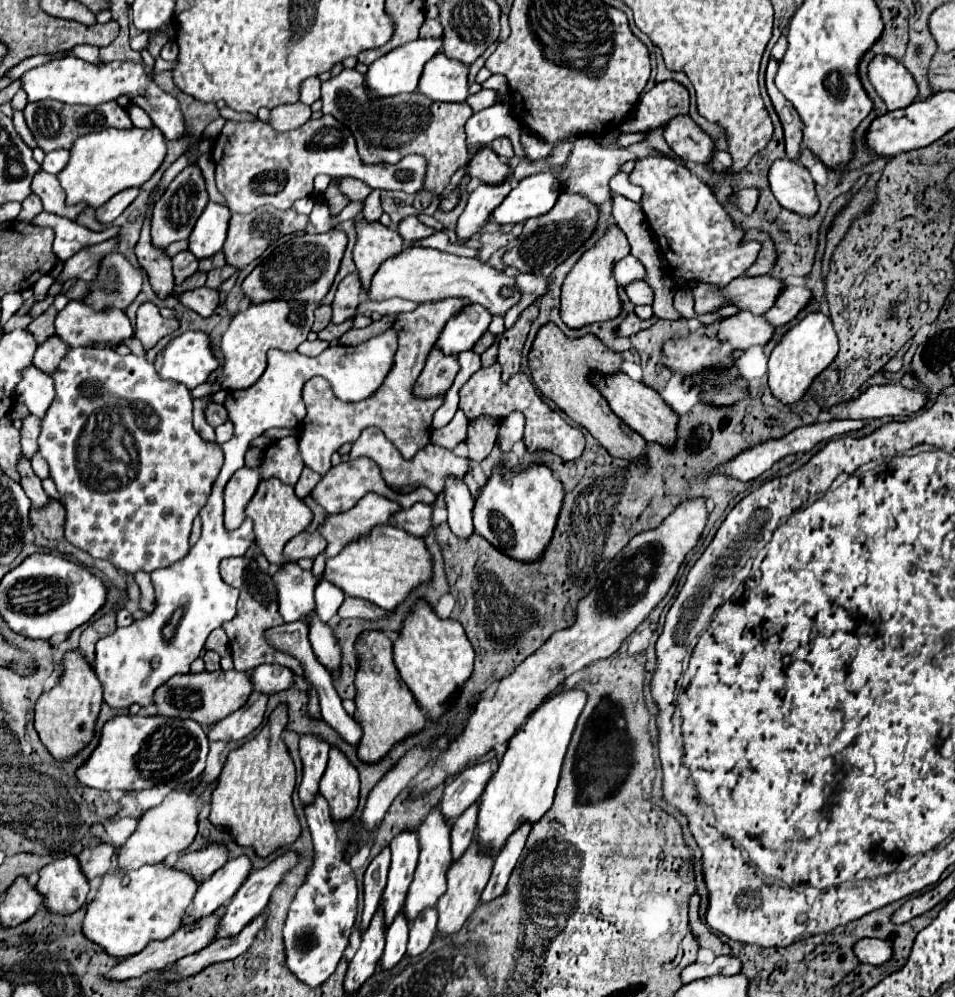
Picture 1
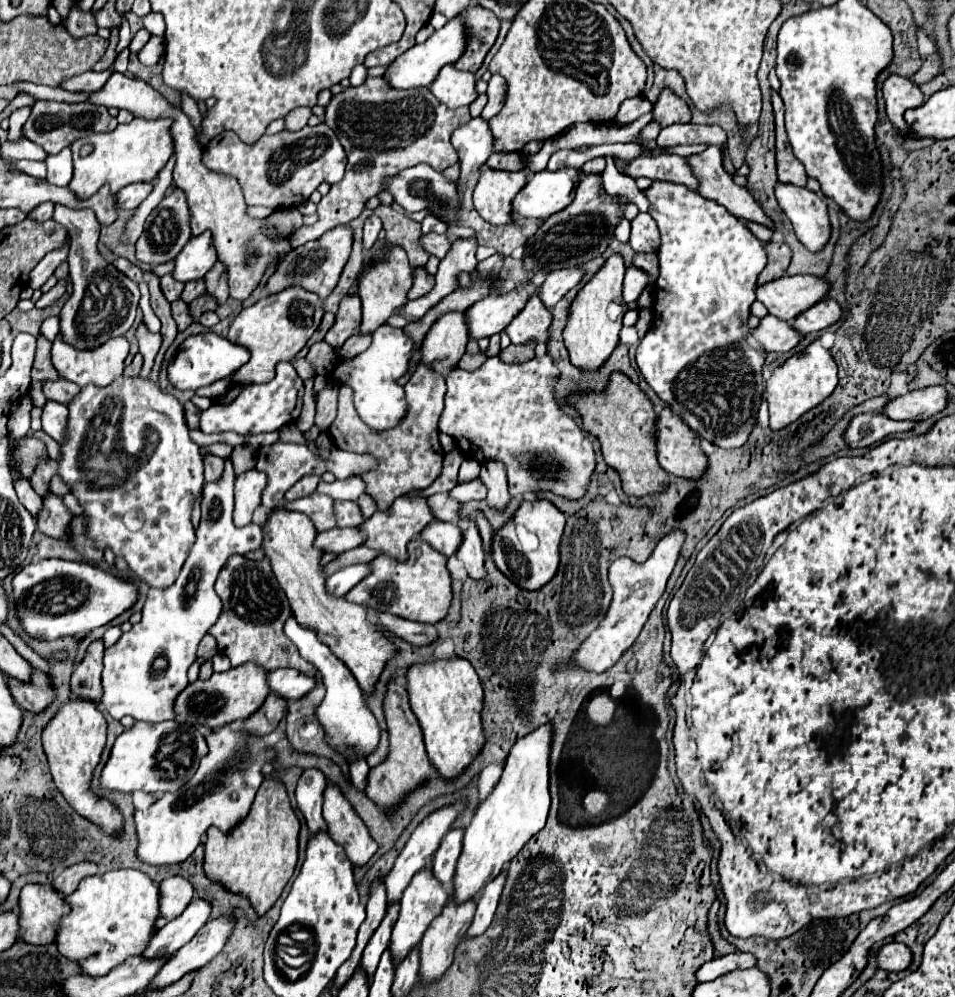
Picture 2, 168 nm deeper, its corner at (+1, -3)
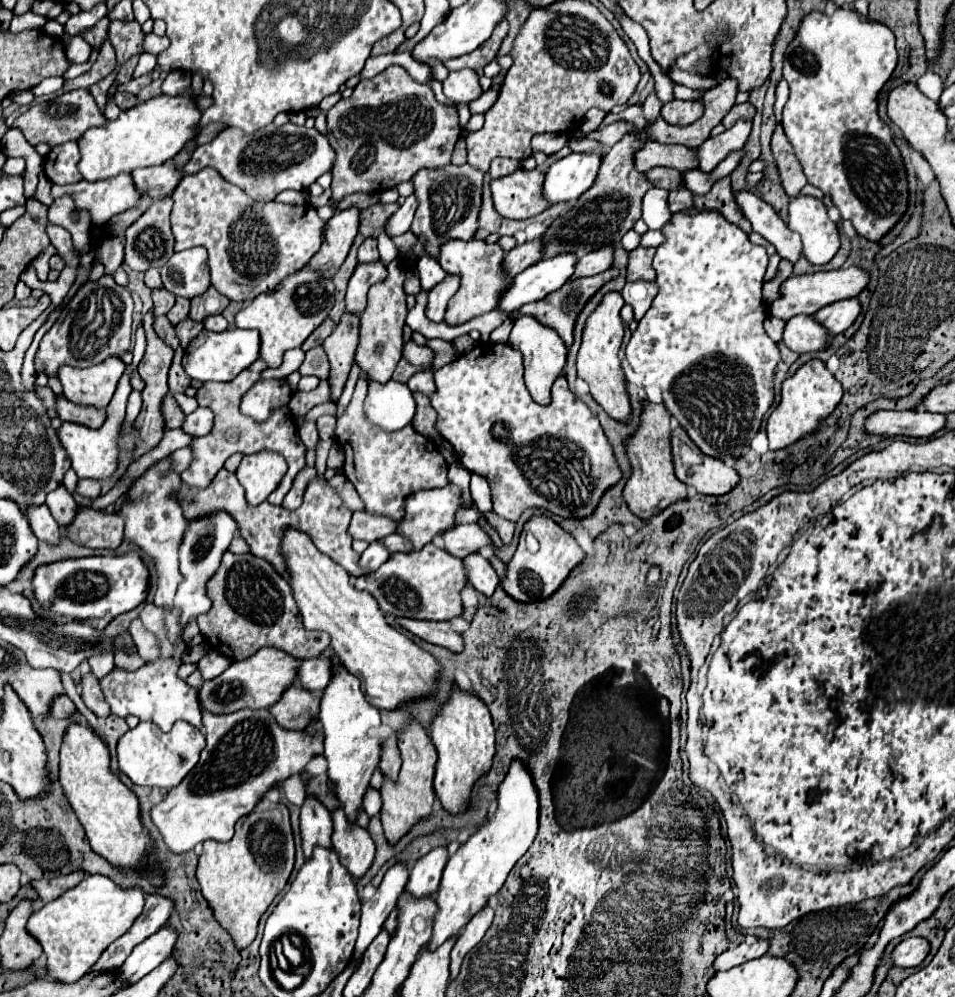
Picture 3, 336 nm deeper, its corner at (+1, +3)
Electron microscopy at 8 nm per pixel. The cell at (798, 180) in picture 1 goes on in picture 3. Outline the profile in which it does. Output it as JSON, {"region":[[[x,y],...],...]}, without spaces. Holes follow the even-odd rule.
{"region":[[[804,195],[792,199],[788,227],[800,233],[804,255],[812,265],[826,265],[840,247],[838,227],[828,219],[820,199]]]}

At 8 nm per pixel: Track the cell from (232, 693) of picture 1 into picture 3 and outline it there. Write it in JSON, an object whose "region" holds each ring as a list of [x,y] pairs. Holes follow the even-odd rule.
{"region":[[[272,647],[260,649],[256,655],[244,661],[234,661],[220,677],[206,681],[198,693],[200,703],[210,713],[234,713],[240,709],[266,709],[280,701],[282,693],[296,683],[300,659]]]}

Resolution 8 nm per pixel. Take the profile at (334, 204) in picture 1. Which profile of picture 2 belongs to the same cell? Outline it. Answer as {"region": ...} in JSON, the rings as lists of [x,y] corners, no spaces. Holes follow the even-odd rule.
{"region":[[[368,77],[358,87],[346,87],[342,93],[334,95],[326,107],[326,125],[336,133],[348,155],[346,175],[340,183],[334,183],[328,195],[318,203],[318,221],[314,225],[302,225],[290,235],[290,245],[298,247],[306,241],[322,237],[326,231],[348,225],[356,219],[364,203],[382,191],[380,183],[386,175],[394,175],[400,169],[428,163],[436,171],[458,161],[458,155],[450,143],[450,135],[462,123],[468,123],[468,107],[448,109],[426,89],[406,89],[396,91],[388,87],[382,77]]]}

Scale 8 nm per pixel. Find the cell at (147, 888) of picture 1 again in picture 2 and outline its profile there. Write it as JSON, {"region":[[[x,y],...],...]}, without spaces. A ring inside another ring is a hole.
{"region":[[[118,869],[108,871],[102,875],[92,875],[82,879],[78,889],[66,897],[66,901],[72,905],[72,911],[60,921],[60,931],[56,937],[58,951],[82,965],[82,971],[98,977],[108,973],[110,969],[122,965],[128,957],[142,955],[142,951],[148,947],[150,939],[158,933],[156,921],[158,921],[158,901],[160,901],[160,885],[156,885],[148,875],[136,869]]]}

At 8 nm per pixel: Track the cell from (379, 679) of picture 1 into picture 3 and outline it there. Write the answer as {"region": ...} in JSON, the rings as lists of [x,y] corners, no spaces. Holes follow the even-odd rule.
{"region":[[[412,721],[400,735],[398,735],[398,747],[402,753],[402,769],[400,769],[400,777],[396,783],[392,783],[390,779],[384,779],[380,795],[382,795],[382,827],[384,827],[384,835],[388,841],[398,843],[416,823],[420,823],[422,819],[426,819],[432,813],[432,805],[434,805],[434,787],[432,787],[432,779],[434,779],[434,767],[436,767],[436,749],[428,737],[428,733],[420,727],[420,723]]]}

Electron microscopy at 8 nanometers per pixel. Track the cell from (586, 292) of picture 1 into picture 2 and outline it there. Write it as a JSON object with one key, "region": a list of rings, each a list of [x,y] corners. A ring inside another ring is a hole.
{"region":[[[614,253],[598,269],[598,273],[578,291],[576,299],[568,309],[568,323],[564,327],[564,345],[570,353],[570,361],[582,369],[596,369],[618,345],[618,335],[622,329],[622,317],[626,313],[626,303],[622,299],[622,279],[624,279],[624,259]]]}

